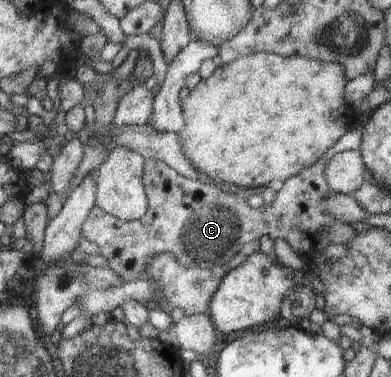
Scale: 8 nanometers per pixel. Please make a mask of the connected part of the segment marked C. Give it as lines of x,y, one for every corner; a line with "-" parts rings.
148,159
143,174
148,208
143,217
126,222
109,215
95,205
82,221
80,237
94,244
94,247
101,251
101,255
109,261
108,267
113,268
113,271
116,271
125,282
143,280
144,275
141,272
144,271
150,260
159,254
171,254
181,266
185,267
193,265
206,267
208,264
217,265
217,263
221,265
229,262
237,253
248,251
251,242
259,239
262,235
269,235
273,239
278,237
285,239
289,243
289,247
297,253
299,259
311,272
323,265
329,268
334,259
326,257
323,253
331,244
328,240
330,239
328,226
337,219
327,210
324,210
322,202
330,196
335,196
337,192
328,186
324,174
328,163
327,159
317,159
311,167
302,169
300,174
290,177
283,184
277,185
279,191
276,194
275,203
260,208
252,208
235,193
222,190
215,184
183,177
163,161

